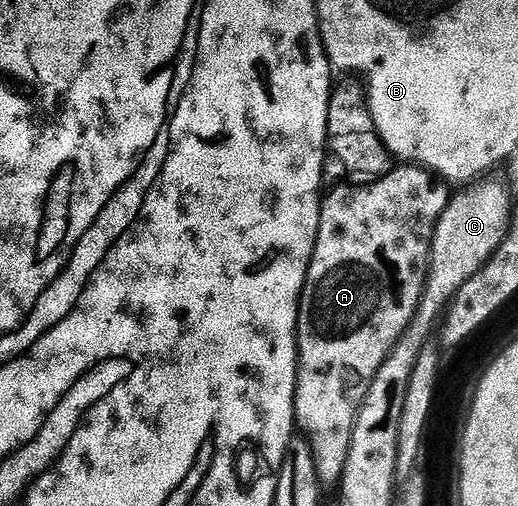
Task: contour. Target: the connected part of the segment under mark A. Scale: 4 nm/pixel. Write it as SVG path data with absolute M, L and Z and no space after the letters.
M409 163L401 166L402 173L398 167L394 167L389 173L369 183L362 183L359 189L353 189L350 185L342 185L325 194L322 198L322 214L320 215L320 227L314 254L308 267L306 285L302 289L302 302L298 305L298 382L296 383L296 395L294 396L294 419L299 430L304 429L306 433L316 430L331 430L340 436L345 445L350 444L353 435L354 421L365 403L366 394L371 389L374 377L381 369L393 351L394 345L404 335L413 316L416 315L418 305L423 304L422 293L427 282L427 270L430 267L430 244L436 231L437 221L441 219L445 209L450 203L451 190L448 191L447 182L439 179L429 169L423 169L421 165Z

